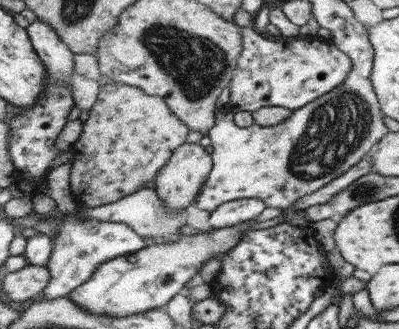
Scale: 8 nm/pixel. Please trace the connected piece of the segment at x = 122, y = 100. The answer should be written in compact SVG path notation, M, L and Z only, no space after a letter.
M106 81L88 119L83 122L82 133L72 146L75 155L71 171L72 192L82 206L94 209L152 186L173 153L186 143L189 130L186 123L174 115L165 99L146 94L136 86Z

